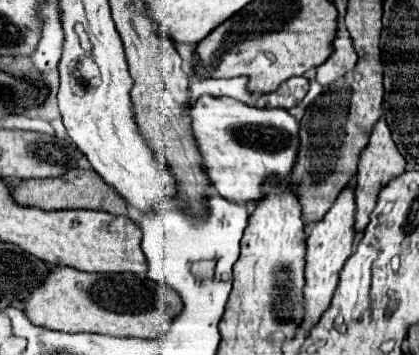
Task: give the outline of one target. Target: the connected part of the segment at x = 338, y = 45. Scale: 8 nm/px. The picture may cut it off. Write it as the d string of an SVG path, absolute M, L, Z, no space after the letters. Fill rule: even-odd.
M337 37L335 39L335 51L331 57L317 67L317 81L321 85L329 85L343 77L345 73L353 71L357 65L357 53L353 49L351 37Z

